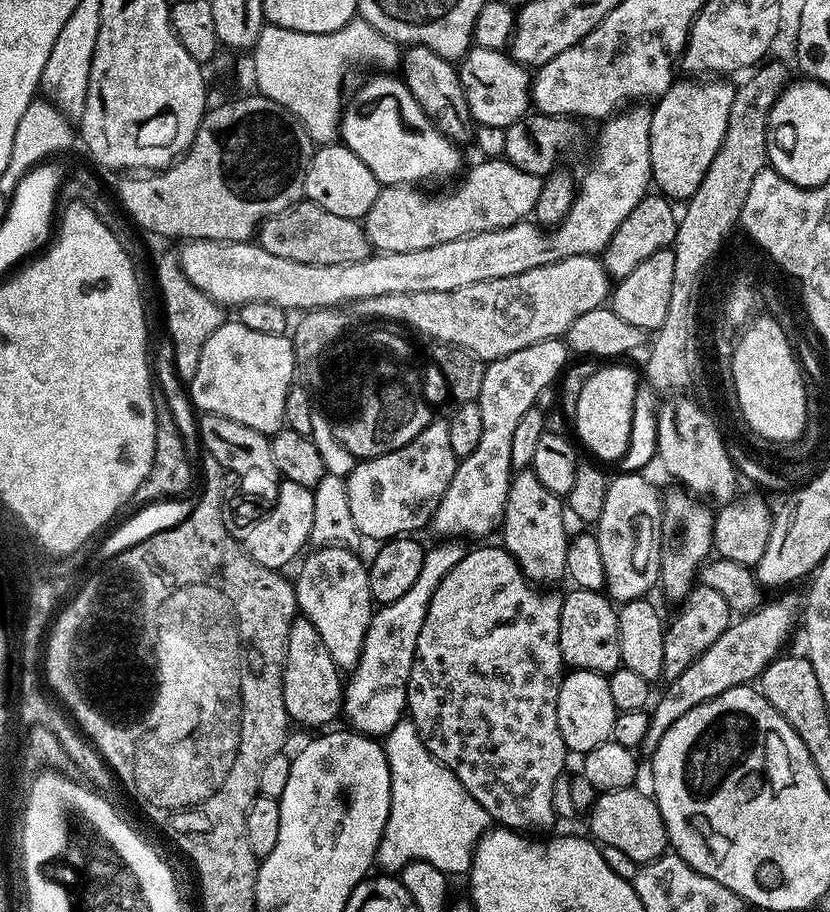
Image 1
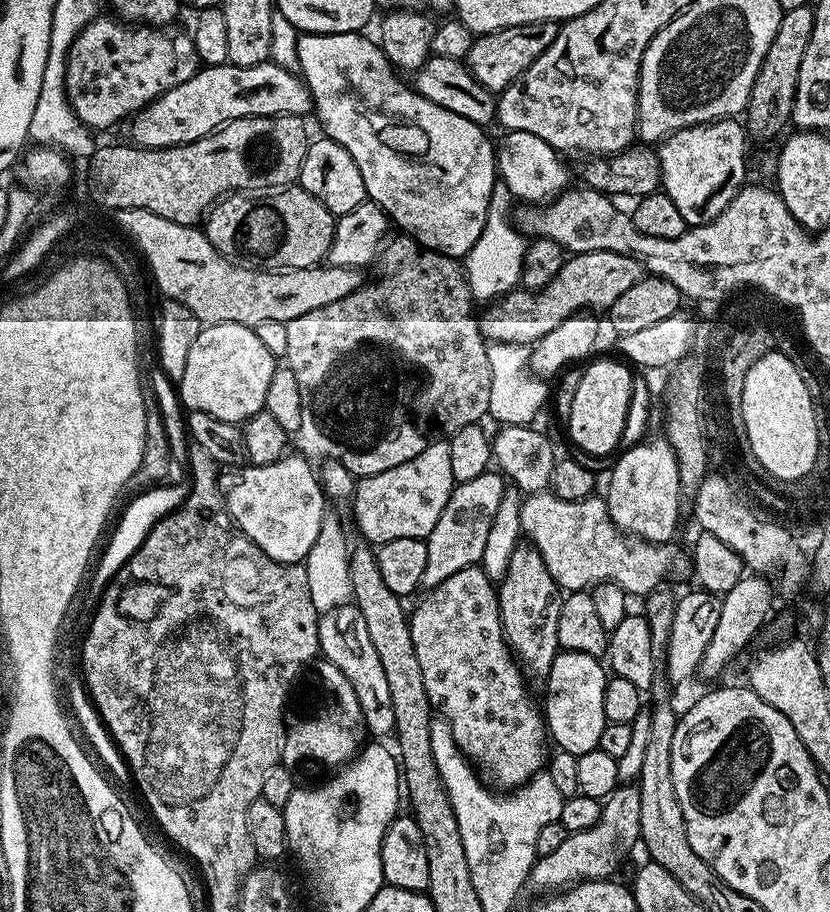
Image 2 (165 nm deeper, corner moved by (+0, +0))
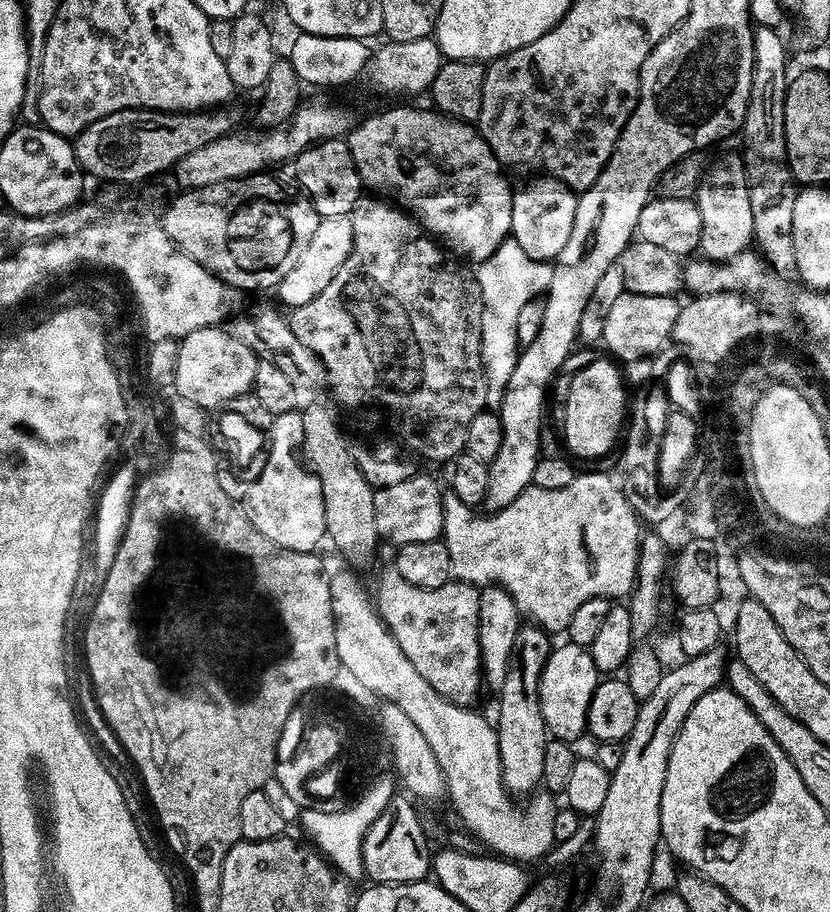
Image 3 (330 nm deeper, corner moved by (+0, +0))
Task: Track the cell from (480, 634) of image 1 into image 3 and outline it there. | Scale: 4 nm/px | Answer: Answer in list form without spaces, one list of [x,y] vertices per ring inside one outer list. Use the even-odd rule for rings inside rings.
[[[394,566],[376,580],[374,607],[398,642],[402,654],[414,662],[414,670],[450,702],[463,708],[475,705],[482,689],[478,644],[480,588],[474,584],[449,582],[437,588],[410,586]]]

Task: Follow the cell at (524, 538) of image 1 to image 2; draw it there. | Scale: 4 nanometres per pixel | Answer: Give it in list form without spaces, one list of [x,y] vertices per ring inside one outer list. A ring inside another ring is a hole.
[[[521,542],[514,554],[510,554],[510,566],[506,566],[504,579],[499,581],[498,595],[504,639],[523,671],[531,679],[533,676],[543,681],[550,674],[556,653],[561,651],[558,642],[558,614],[562,610],[562,589],[554,582],[550,570],[546,570],[542,554],[538,554],[531,543]]]

